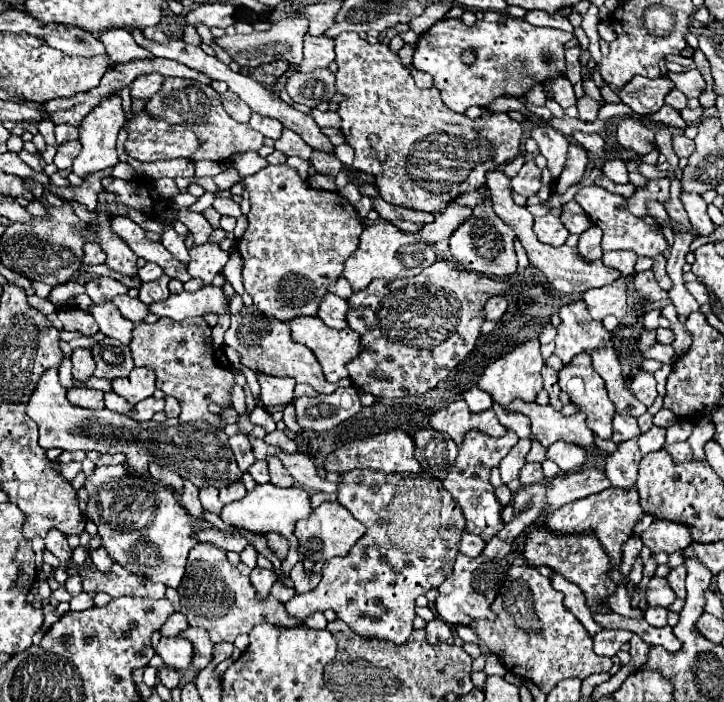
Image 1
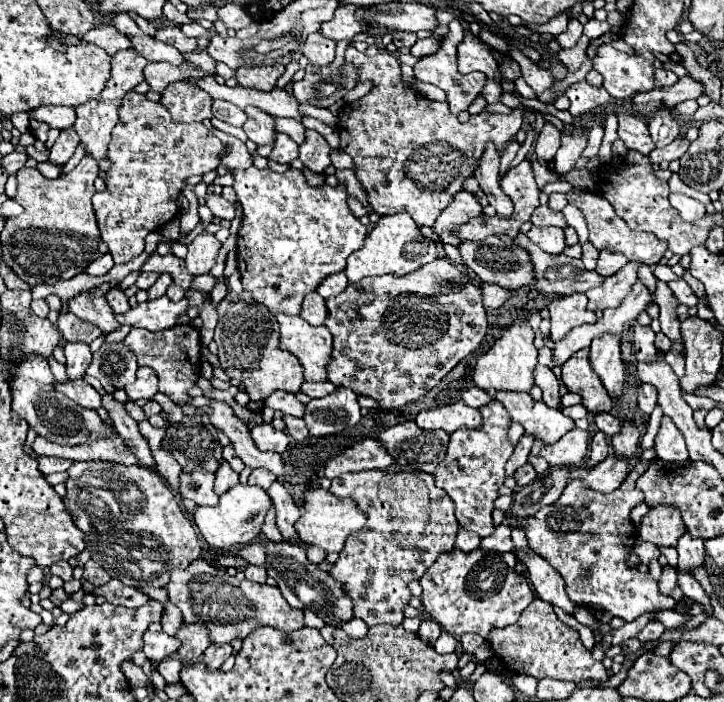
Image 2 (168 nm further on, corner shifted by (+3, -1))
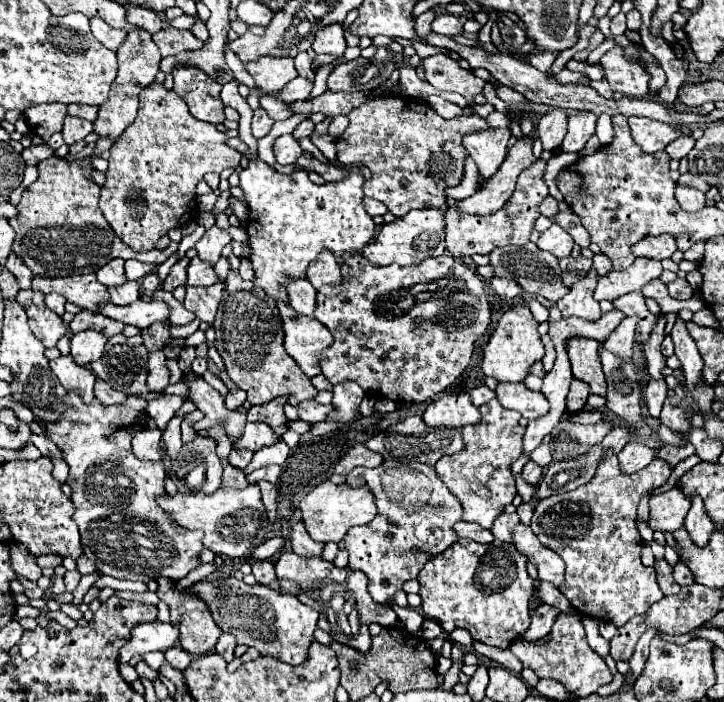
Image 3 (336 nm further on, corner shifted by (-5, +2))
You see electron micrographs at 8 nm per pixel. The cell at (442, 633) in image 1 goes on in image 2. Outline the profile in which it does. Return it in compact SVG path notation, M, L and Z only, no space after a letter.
M423 620L419 626L419 632L417 632L417 636L427 644L433 644L439 638L439 634L441 634L441 626L433 620Z

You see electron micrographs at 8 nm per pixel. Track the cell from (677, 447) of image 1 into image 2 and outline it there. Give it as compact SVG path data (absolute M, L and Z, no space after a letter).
M663 416L661 430L655 438L655 452L665 462L679 462L679 460L689 458L683 434L677 430L677 426L667 416Z

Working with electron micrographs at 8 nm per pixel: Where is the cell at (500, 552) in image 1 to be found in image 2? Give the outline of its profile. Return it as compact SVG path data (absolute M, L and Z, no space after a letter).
M505 518L505 522L499 524L497 530L495 530L491 536L487 536L487 538L481 540L481 548L483 548L483 550L511 552L511 550L515 548L515 544L511 542L511 528L509 528L507 520L509 520L509 518Z

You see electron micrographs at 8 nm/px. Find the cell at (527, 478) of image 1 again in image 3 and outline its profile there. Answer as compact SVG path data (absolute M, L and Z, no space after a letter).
M529 461L529 463L523 467L521 475L523 475L523 479L525 479L527 483L531 483L531 485L537 485L537 483L541 481L541 477L543 477L543 467L539 467L537 463Z

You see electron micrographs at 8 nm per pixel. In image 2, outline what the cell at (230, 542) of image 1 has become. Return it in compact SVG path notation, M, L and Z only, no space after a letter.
M265 540L263 544L261 544L261 542L253 542L253 544L245 546L245 548L241 548L237 554L239 554L241 558L245 558L249 564L265 566L267 574L277 582L277 586L279 586L283 598L285 598L291 606L293 606L293 604L299 604L299 598L297 598L297 594L295 594L295 590L297 590L297 586L299 586L299 580L305 580L305 582L309 582L309 584L313 584L313 580L315 580L317 586L325 584L323 588L327 588L327 586L331 588L331 602L333 602L335 598L339 598L339 600L343 602L343 604L339 604L339 614L331 614L331 626L339 626L339 622L353 618L353 604L349 602L349 596L341 590L341 584L335 582L335 580L331 580L331 576L329 576L327 572L321 572L315 564L307 562L307 556L305 556L305 550L303 550L303 548L293 546L293 544L289 544L289 542L275 544L275 542L267 542L267 540Z

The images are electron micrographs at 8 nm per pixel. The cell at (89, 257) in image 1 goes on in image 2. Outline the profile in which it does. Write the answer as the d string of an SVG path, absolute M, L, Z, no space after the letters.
M107 252L107 254L103 254L101 258L97 258L97 260L93 260L89 266L87 266L87 274L91 274L91 276L103 276L103 274L107 274L111 268L113 268L113 256Z

